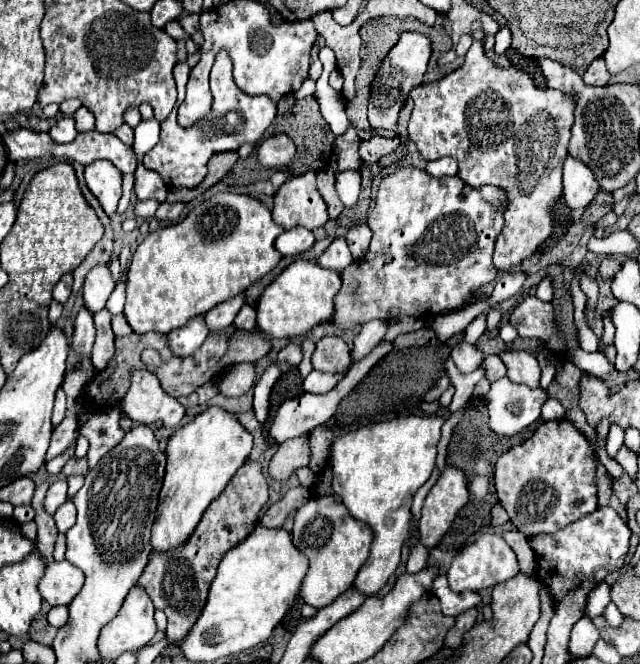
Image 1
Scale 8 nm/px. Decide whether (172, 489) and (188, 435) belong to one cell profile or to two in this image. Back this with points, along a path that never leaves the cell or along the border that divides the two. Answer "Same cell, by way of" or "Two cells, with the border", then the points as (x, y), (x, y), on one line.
Same cell, by way of (185, 462)

